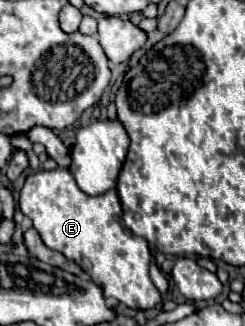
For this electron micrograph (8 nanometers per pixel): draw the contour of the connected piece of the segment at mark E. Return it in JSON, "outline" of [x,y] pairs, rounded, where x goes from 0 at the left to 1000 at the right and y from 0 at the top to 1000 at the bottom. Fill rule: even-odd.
{"outline":[[[159,518],[110,537],[78,635],[135,678],[176,745],[339,819],[429,887],[429,911],[461,911],[535,948],[616,948],[657,929],[657,899],[608,850],[616,776],[600,739],[502,702],[494,623],[469,580],[363,604],[322,580],[282,518]]]}

